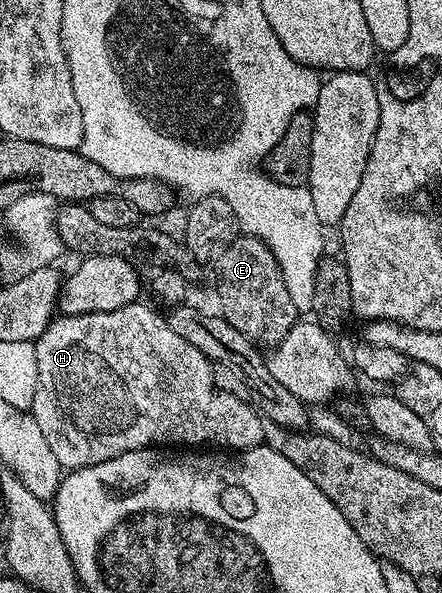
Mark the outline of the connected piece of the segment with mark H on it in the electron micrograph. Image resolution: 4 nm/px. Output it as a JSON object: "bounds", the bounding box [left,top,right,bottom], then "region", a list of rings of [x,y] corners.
{"bounds":[30,302,263,469],"region":[[[133,302],[128,307],[118,307],[112,311],[93,311],[84,315],[63,315],[52,318],[47,328],[34,340],[35,356],[37,357],[37,393],[33,393],[33,405],[30,409],[32,418],[41,427],[49,448],[63,469],[88,467],[106,459],[117,457],[126,451],[139,451],[143,447],[156,445],[186,445],[195,449],[200,445],[214,445],[219,449],[234,449],[246,451],[249,447],[257,447],[263,443],[263,424],[258,411],[251,406],[246,398],[234,396],[225,389],[218,388],[214,383],[212,360],[206,359],[197,348],[189,345],[183,337],[177,337],[173,329],[162,318],[159,319],[147,307],[141,307],[140,302]]]}

